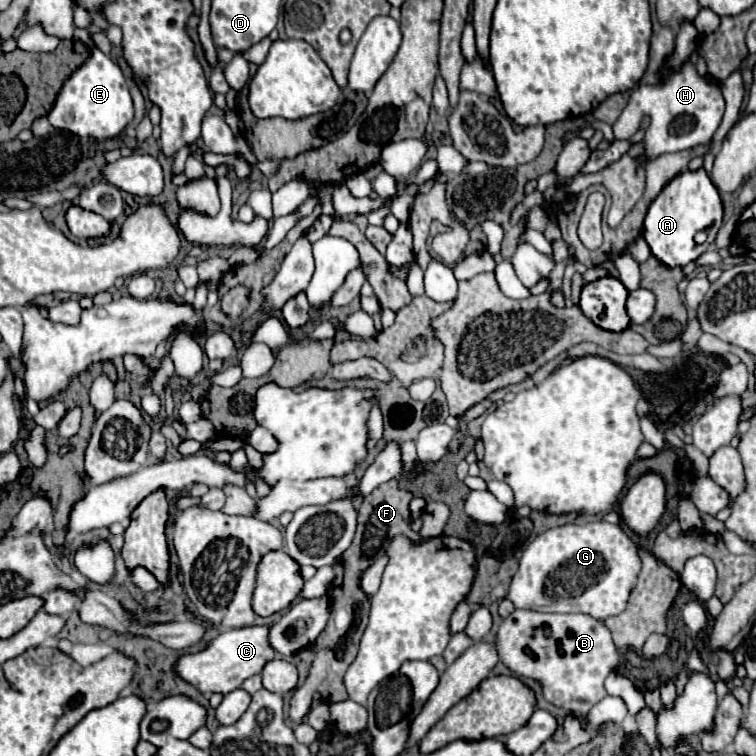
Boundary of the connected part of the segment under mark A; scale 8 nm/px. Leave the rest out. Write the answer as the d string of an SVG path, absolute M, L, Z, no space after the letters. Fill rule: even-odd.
M704 169L698 171L686 171L676 175L662 193L652 201L646 221L644 221L644 239L650 245L652 255L668 265L668 267L684 267L690 261L696 261L708 245L716 239L716 233L722 223L722 201L720 195L710 181L708 173ZM698 231L706 231L708 239L704 245L694 243L694 235Z

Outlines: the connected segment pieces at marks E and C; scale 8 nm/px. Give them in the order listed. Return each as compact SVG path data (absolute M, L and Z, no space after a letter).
M92 49L88 61L78 67L62 85L52 111L48 113L48 121L54 129L66 129L78 137L94 137L94 139L110 139L124 131L124 127L134 117L134 103L130 97L130 89L120 67L104 55L100 49Z
M244 627L220 633L198 653L184 653L174 665L174 673L196 687L200 693L230 693L238 689L244 679L260 673L268 661L276 657L276 651L268 645L268 627Z

